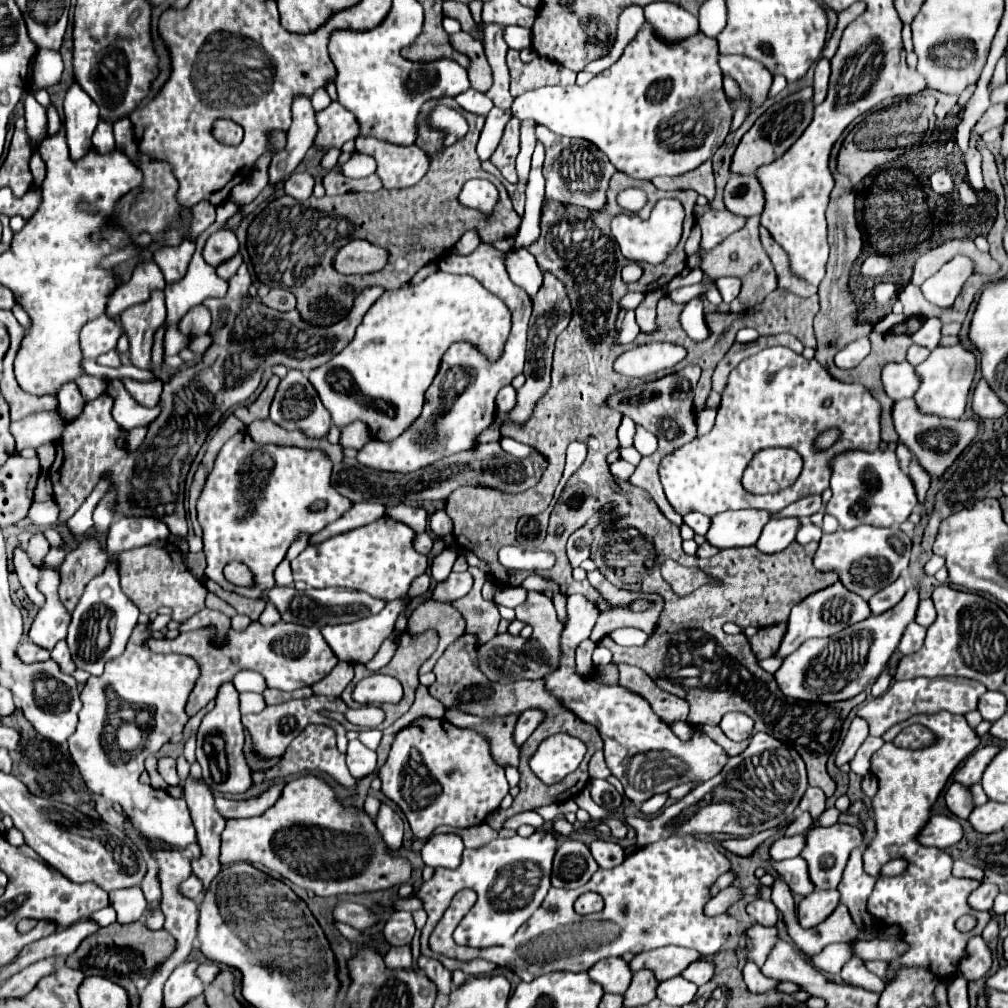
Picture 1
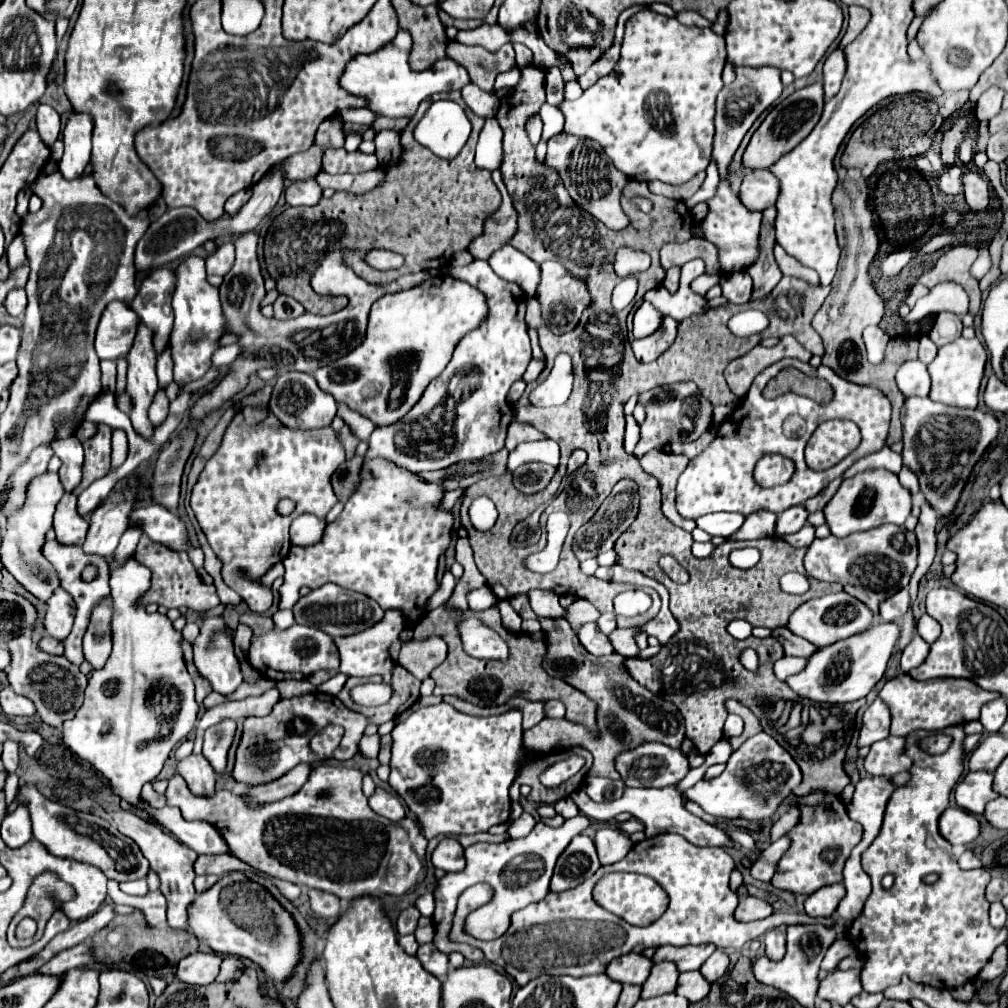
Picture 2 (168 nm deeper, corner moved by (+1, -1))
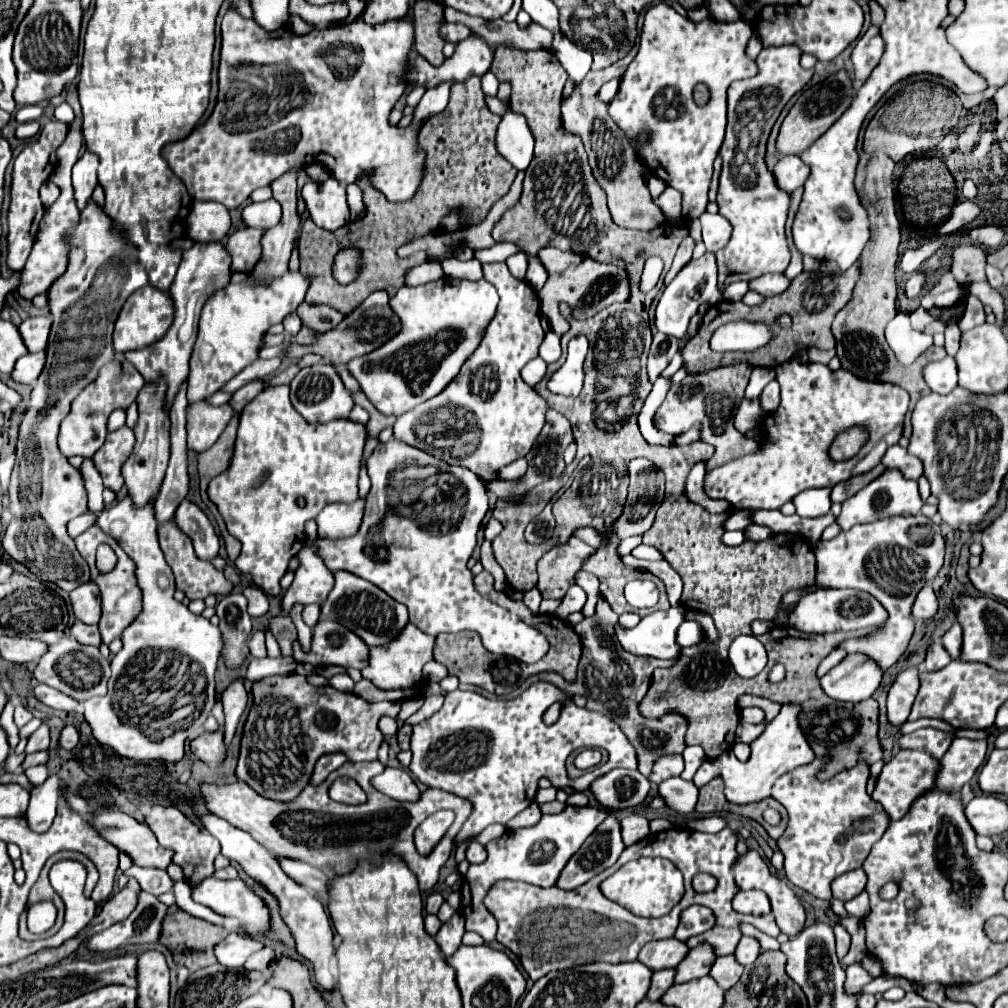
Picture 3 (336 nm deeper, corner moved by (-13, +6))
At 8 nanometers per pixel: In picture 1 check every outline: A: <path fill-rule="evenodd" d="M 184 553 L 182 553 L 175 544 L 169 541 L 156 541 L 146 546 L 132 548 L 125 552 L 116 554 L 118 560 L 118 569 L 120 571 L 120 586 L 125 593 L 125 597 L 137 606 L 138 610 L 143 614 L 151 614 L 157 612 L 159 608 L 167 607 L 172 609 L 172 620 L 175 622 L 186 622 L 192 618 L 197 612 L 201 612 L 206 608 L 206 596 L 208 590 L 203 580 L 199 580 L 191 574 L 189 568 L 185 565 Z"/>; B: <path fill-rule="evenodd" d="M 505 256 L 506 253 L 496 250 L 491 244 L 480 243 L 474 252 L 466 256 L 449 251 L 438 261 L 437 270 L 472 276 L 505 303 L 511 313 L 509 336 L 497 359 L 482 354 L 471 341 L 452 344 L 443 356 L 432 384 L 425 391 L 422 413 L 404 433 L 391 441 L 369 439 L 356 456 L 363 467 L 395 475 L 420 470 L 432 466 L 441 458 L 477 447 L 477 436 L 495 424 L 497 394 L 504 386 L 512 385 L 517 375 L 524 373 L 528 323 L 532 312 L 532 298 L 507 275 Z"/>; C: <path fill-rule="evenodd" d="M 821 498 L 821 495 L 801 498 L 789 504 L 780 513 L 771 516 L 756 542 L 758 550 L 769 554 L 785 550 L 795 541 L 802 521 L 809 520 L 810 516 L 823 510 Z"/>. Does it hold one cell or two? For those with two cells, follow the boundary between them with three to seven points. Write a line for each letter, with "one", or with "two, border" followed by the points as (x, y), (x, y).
A: one
B: one
C: two, border (773, 516), (795, 516), (802, 520)

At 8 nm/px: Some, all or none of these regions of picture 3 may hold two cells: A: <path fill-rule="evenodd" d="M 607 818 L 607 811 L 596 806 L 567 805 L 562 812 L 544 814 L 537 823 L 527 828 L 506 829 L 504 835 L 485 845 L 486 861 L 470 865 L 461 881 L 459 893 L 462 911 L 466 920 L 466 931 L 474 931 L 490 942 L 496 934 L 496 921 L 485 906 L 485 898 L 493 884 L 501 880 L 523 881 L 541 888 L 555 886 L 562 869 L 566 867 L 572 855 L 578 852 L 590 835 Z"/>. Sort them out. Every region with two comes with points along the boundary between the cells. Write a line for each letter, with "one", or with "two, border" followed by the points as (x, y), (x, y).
A: one

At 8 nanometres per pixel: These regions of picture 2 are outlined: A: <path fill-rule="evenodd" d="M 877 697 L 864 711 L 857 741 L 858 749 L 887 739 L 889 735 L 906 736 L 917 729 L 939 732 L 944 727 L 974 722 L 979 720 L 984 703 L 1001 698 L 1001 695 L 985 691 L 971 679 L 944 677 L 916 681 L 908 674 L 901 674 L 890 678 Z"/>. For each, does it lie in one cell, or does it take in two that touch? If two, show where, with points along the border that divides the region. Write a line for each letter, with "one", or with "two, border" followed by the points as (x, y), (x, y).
A: two, border (878, 698), (890, 711), (889, 734)

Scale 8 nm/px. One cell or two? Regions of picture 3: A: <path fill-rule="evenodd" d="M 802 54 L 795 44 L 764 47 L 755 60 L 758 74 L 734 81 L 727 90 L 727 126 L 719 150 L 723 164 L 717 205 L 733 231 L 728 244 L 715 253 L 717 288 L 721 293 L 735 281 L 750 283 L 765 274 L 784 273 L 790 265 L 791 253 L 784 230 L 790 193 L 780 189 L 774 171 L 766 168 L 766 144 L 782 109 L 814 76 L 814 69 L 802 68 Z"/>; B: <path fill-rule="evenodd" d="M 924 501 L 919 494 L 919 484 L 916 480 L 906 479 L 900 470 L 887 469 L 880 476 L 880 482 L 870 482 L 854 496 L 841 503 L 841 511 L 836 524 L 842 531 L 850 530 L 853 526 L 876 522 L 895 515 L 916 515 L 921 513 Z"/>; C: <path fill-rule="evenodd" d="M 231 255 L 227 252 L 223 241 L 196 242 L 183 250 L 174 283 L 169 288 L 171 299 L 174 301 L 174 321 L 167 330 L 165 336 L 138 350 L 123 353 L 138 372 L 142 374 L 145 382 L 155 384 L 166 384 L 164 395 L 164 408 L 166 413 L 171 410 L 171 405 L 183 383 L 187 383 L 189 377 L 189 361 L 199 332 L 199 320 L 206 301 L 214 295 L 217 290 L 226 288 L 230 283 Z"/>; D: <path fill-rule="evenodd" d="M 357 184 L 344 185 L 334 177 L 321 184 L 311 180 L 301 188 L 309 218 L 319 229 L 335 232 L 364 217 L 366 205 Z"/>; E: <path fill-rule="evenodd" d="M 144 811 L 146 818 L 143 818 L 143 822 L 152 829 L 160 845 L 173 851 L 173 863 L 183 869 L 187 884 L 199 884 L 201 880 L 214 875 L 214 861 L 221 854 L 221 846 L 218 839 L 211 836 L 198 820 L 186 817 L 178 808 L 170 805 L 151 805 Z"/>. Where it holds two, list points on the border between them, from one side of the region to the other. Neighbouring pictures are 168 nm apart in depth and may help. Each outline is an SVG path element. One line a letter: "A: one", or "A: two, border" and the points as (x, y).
A: one
B: one
C: one
D: two, border (346, 185), (345, 201), (348, 205), (350, 220)
E: one

